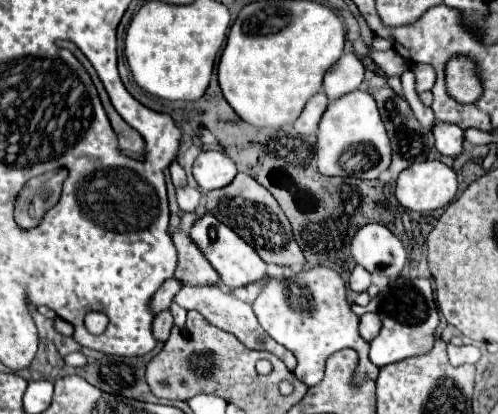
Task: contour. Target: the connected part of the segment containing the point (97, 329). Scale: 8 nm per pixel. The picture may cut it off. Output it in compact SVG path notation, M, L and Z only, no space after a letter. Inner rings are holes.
M89 312L84 318L86 329L94 335L104 332L108 323L108 317L101 312Z

